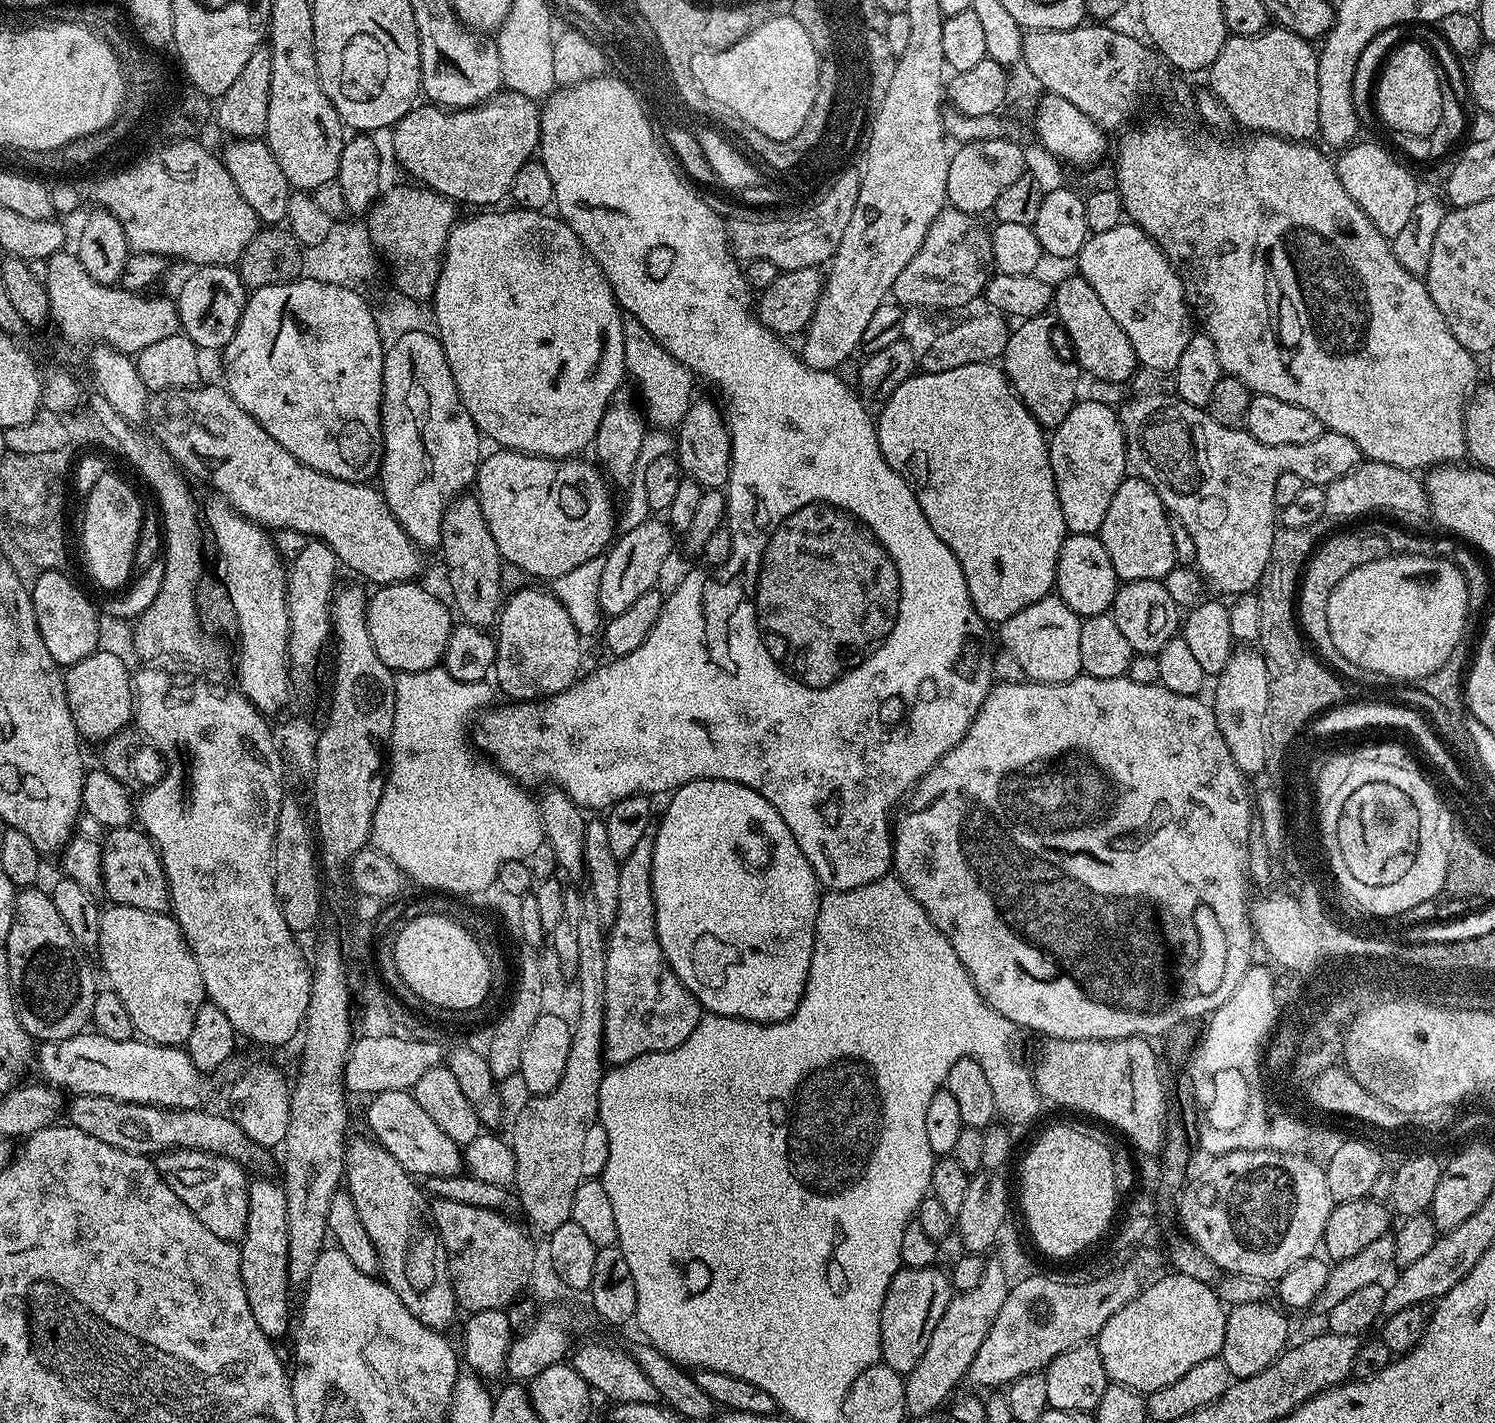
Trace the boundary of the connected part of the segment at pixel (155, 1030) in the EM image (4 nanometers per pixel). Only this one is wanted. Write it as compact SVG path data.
M112 904L100 914L100 964L108 975L107 987L116 992L126 1008L135 1031L153 1044L187 1045L190 1030L194 1030L194 1018L206 1003L204 970L188 939L182 934L176 917L163 912L138 910L134 906Z

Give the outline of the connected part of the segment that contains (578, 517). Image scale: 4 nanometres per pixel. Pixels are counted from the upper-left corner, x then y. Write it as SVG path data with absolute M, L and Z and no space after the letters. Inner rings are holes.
M492 451L496 452L489 456L487 453L480 461L474 492L480 501L486 526L490 526L490 534L494 534L501 561L512 563L528 576L541 576L545 582L551 582L607 553L614 540L612 531L616 528L616 512L608 493L609 481L595 463L587 464L584 458L548 460L544 456L527 456L525 452Z

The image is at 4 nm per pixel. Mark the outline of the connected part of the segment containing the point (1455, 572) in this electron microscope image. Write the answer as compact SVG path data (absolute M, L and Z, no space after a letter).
M1406 552L1389 554L1366 562L1330 594L1330 606L1326 606L1326 618L1330 622L1330 638L1338 646L1338 654L1346 658L1361 673L1373 672L1388 680L1412 680L1418 682L1426 674L1438 670L1451 651L1465 639L1464 623L1470 611L1469 584L1458 565L1443 555L1420 555Z

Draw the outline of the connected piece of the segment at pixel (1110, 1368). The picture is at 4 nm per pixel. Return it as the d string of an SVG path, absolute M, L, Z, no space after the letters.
M1181 1272L1167 1275L1154 1281L1148 1289L1137 1291L1131 1300L1121 1303L1120 1309L1108 1316L1106 1326L1102 1326L1094 1340L1096 1349L1102 1354L1102 1366L1106 1366L1109 1381L1141 1394L1170 1386L1170 1382L1178 1382L1178 1378L1182 1378L1186 1370L1198 1366L1198 1362L1219 1356L1226 1334L1226 1305L1217 1296L1215 1287L1198 1282L1198 1278L1186 1278Z

